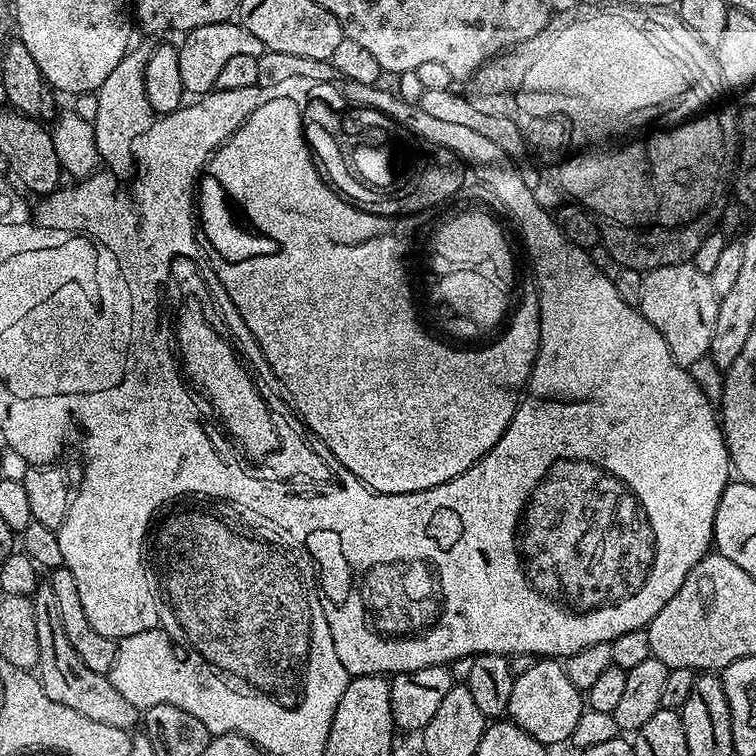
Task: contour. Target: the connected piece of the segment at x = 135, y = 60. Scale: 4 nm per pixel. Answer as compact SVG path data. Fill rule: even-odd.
M133 47L114 66L106 82L95 93L96 116L94 123L96 125L96 141L101 157L116 156L119 152L124 152L133 147L134 142L139 141L144 133L148 131L154 119L154 113L150 102L146 98L146 86L144 85L144 71L148 61L149 49Z

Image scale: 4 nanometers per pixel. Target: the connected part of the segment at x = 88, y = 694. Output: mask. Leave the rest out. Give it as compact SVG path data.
M37 583L30 599L34 606L34 622L38 622L38 662L35 671L46 698L62 706L70 706L70 710L78 710L78 714L106 726L125 730L132 730L135 724L137 727L142 716L141 709L126 702L126 698L114 690L111 679L105 673L90 670L90 666L78 658L78 650L70 646L70 638L66 638L66 630L62 630L62 617L51 583Z

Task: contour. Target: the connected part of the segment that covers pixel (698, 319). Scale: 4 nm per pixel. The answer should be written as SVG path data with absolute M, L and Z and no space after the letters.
M695 264L662 266L644 273L642 298L638 311L666 338L666 346L674 358L685 366L709 355L708 347L714 338L714 322L718 322L720 297L714 294L707 272L700 272Z

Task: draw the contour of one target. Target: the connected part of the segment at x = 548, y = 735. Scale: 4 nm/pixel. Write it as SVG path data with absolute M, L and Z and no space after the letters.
M540 658L526 674L515 677L510 690L510 706L506 716L526 734L545 746L571 741L574 726L586 710L586 700L582 693L566 678L563 663L556 658Z

